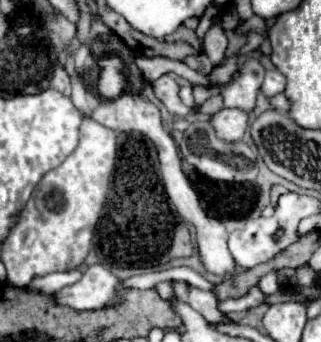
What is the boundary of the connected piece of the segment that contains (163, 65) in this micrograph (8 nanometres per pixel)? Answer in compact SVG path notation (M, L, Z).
M138 56L136 58L136 66L142 70L142 76L146 82L154 82L158 80L160 76L168 74L168 72L174 72L186 80L190 80L194 86L196 84L206 84L208 82L208 76L202 76L194 70L190 70L184 62L174 62L174 60L168 60L168 58L146 58L146 56Z

